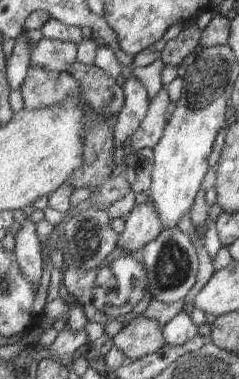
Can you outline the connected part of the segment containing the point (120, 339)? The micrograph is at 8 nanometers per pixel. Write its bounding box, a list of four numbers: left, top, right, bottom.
[114,317,166,361]

